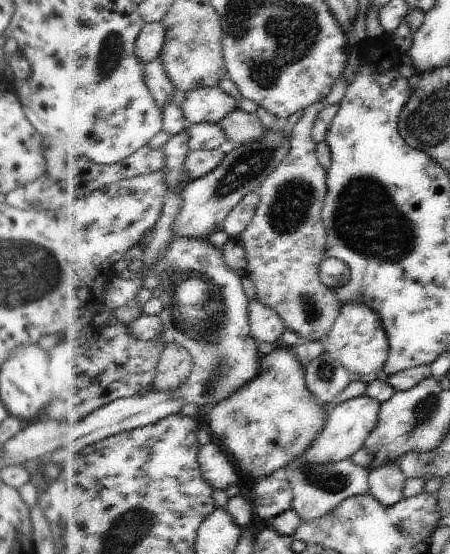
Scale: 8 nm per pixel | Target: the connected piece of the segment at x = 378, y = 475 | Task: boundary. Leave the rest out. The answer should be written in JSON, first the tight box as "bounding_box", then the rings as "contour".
{"bounding_box":[370,464,409,506],"contour":[[[384,464],[370,473],[372,494],[386,506],[396,506],[405,499],[409,478],[398,464]]]}

